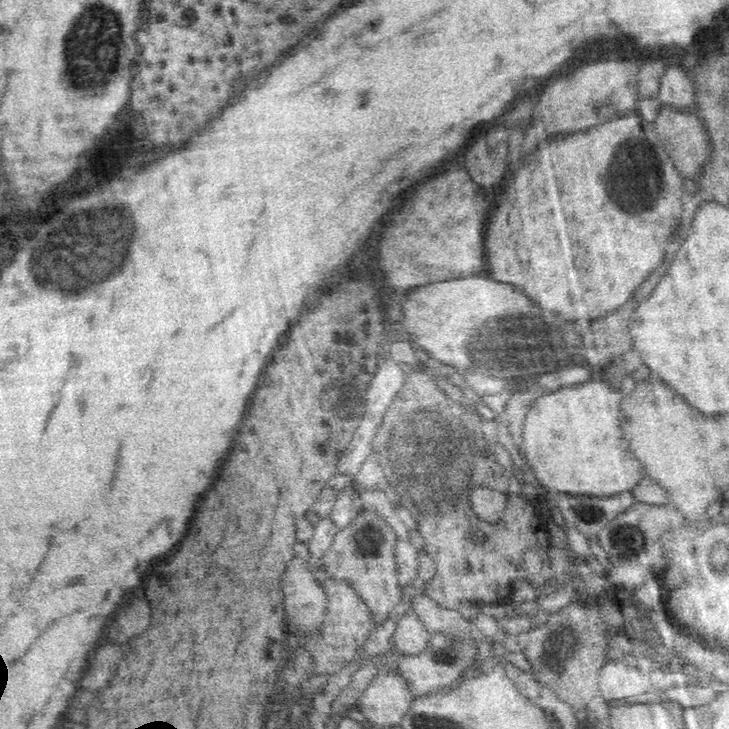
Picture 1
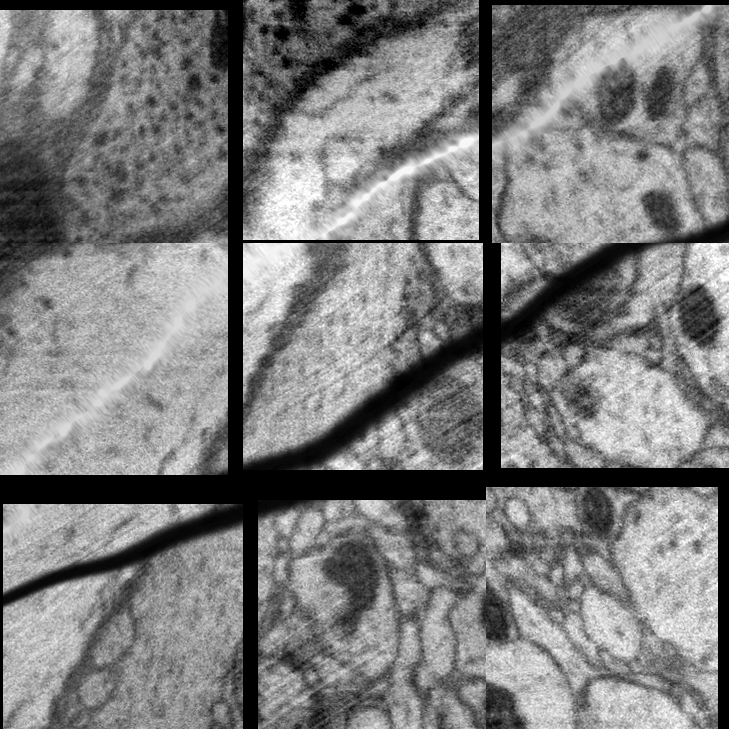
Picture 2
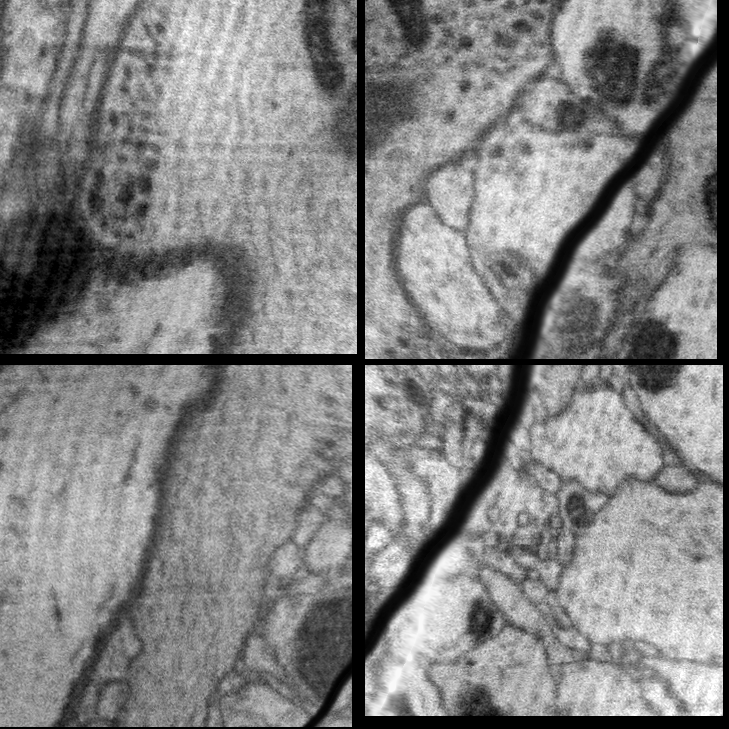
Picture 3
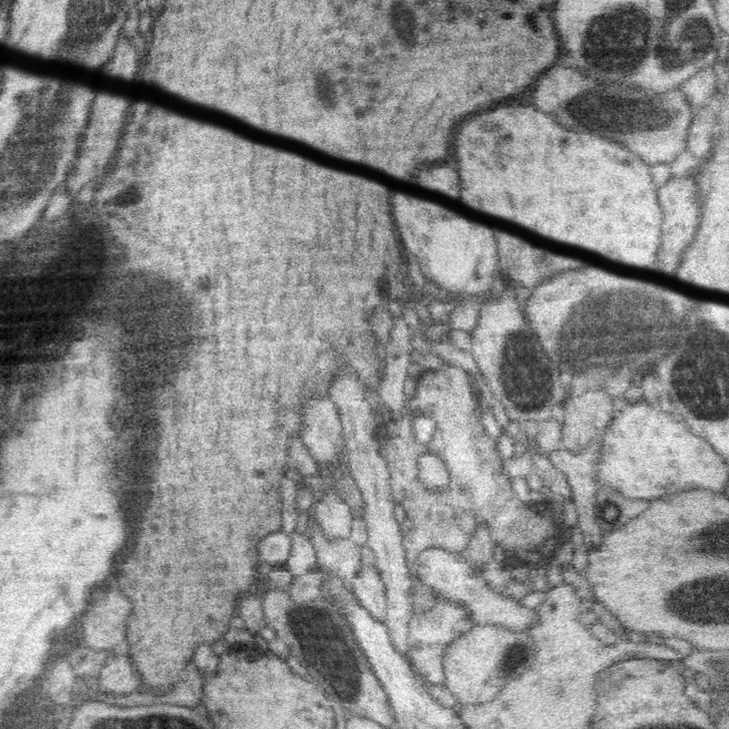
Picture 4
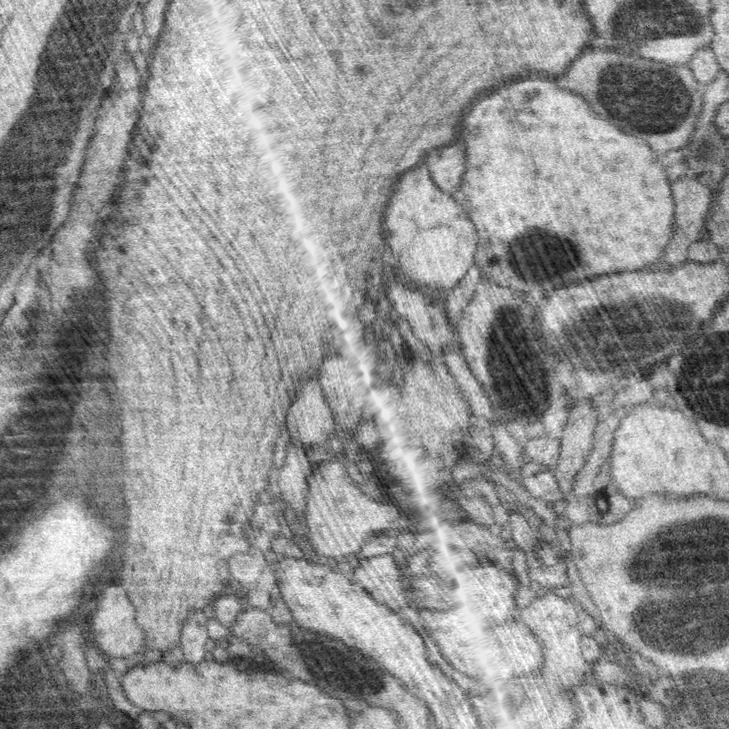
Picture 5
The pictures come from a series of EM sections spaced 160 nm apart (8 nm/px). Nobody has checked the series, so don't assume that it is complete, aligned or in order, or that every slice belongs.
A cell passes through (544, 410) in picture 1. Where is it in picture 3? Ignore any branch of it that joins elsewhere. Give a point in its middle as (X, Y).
(597, 441)

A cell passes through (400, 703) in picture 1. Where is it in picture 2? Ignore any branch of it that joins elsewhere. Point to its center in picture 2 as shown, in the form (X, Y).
(436, 644)

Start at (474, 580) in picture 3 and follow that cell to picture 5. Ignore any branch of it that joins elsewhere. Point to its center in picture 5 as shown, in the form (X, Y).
(511, 649)

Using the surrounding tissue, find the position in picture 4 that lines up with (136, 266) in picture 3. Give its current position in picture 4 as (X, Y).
(144, 230)

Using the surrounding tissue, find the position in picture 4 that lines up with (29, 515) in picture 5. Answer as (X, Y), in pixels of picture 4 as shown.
(4, 512)

